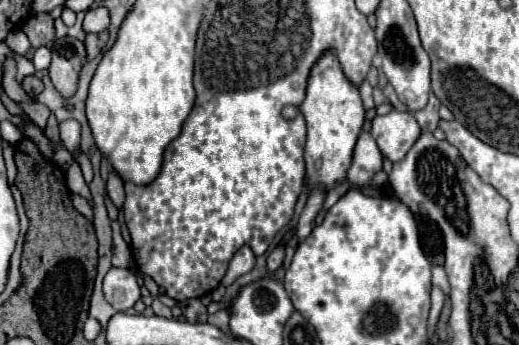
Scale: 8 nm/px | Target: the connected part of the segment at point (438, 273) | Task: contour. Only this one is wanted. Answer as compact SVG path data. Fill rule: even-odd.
M434 265L432 267L432 285L438 285L446 295L450 291L450 285L448 285L448 279L446 279L446 273L440 265Z

